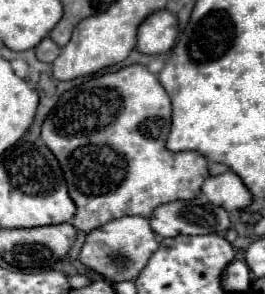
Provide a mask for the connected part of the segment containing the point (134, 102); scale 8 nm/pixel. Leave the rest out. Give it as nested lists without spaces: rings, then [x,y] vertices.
[[[131,64],[117,72],[93,76],[81,86],[61,94],[57,106],[41,128],[41,138],[57,156],[65,174],[69,194],[77,206],[73,226],[83,232],[105,226],[109,220],[137,214],[151,216],[153,208],[173,200],[193,200],[199,196],[205,178],[209,178],[209,162],[199,152],[169,152],[165,140],[169,134],[171,100],[159,78],[147,66]]]

